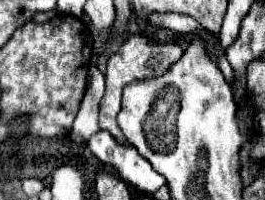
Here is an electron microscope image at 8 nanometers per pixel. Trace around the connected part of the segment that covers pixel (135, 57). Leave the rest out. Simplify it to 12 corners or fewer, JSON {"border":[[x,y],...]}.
{"border":[[130,34],[108,58],[100,128],[116,126],[122,88],[154,78],[182,56],[182,46]]}

